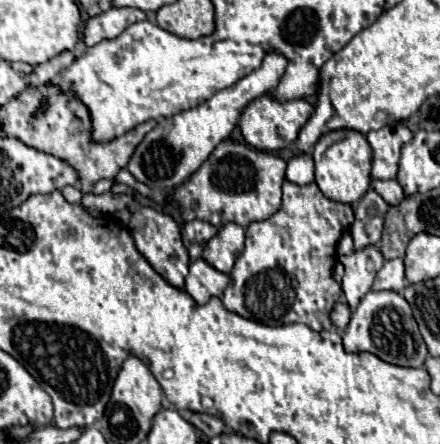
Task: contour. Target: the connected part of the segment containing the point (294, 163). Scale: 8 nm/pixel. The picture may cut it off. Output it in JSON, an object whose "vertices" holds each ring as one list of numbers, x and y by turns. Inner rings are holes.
{"vertices":[[298,154,288,160,286,178,294,184,310,184,314,182,314,162,310,154]]}

